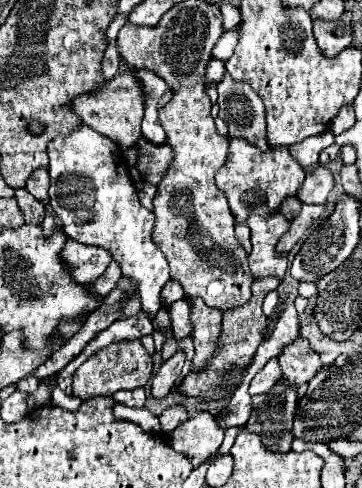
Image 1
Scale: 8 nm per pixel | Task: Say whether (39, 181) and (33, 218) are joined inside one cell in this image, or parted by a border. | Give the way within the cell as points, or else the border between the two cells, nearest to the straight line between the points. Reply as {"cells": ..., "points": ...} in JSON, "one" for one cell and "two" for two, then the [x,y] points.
{"cells":"two","points":[[24,187],[36,200],[40,200],[46,206]]}

